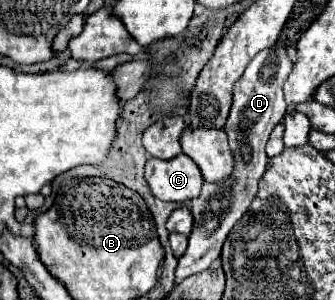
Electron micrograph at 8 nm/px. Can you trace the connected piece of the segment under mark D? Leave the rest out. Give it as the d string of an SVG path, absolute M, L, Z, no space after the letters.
M277 42L273 48L267 48L259 52L247 66L245 74L239 78L239 82L233 88L233 106L225 124L225 132L229 136L229 148L233 152L233 172L223 182L205 182L201 194L191 200L191 214L193 214L193 230L189 234L189 246L185 254L179 258L177 270L175 270L175 284L185 280L191 274L199 274L207 270L213 260L221 256L223 242L235 222L247 212L251 200L257 194L259 180L267 168L267 154L265 154L265 142L285 116L287 104L283 98L283 82L291 72L291 62L285 54L283 42Z

